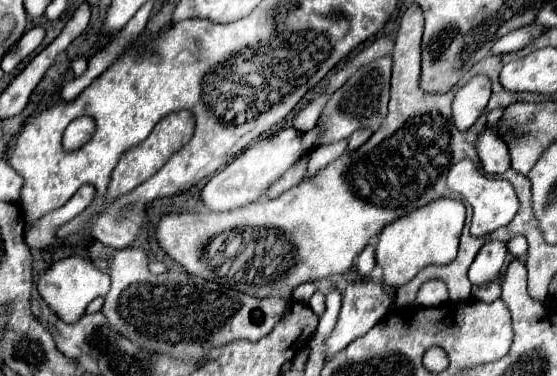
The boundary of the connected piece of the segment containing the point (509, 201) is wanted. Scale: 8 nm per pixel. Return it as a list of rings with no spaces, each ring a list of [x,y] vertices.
[[[471,160],[453,164],[447,184],[455,194],[461,194],[473,206],[473,218],[471,218],[471,234],[473,236],[487,236],[493,230],[507,226],[519,210],[519,198],[511,192],[511,184],[507,180],[499,180],[499,178],[489,180],[485,174],[481,174],[475,168],[475,164]]]

